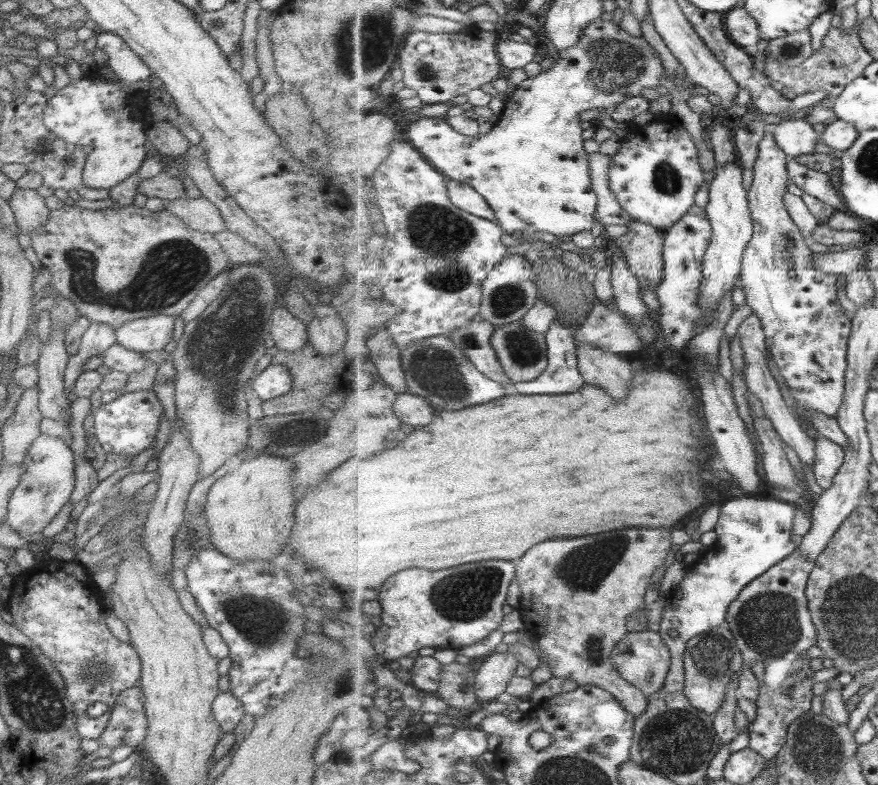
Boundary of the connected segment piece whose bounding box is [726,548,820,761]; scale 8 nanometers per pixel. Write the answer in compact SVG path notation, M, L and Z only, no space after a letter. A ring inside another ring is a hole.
M796 548L787 559L782 560L775 567L770 568L758 579L753 580L745 587L739 598L731 603L726 618L730 631L736 637L744 656L744 666L751 667L756 678L762 683L762 695L759 696L755 720L748 726L750 744L748 748L761 754L766 761L777 759L779 752L788 744L789 728L801 716L811 711L813 704L814 671L809 665L809 650L817 646L820 636L809 608L806 590L812 570L816 567L815 561L810 561Z

